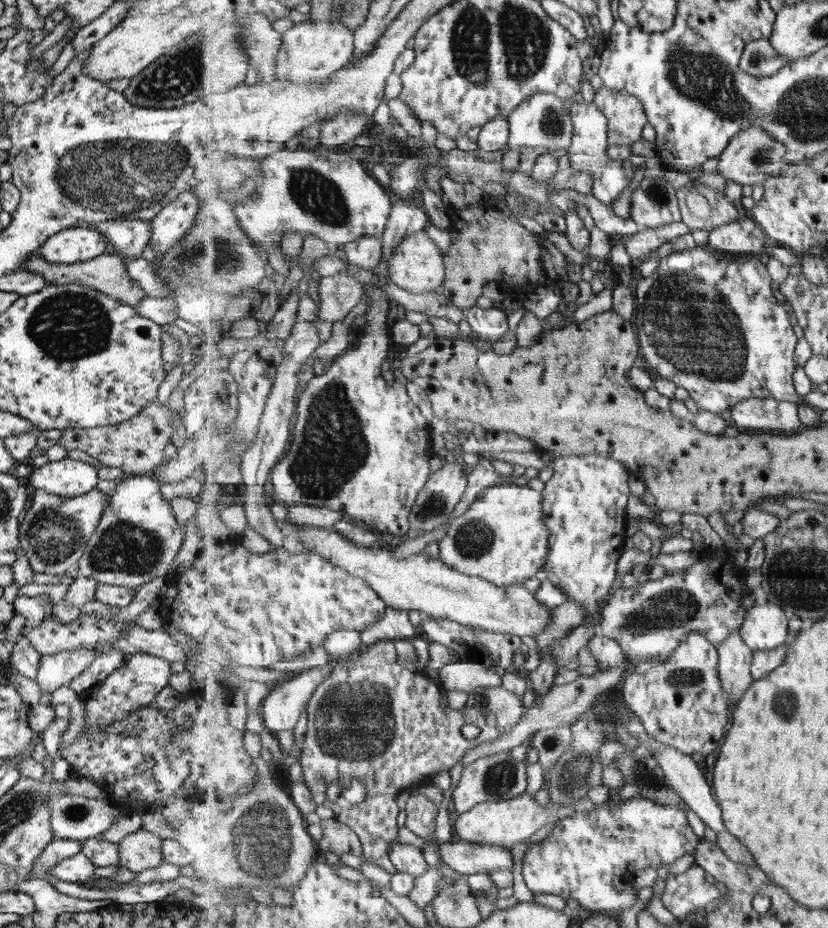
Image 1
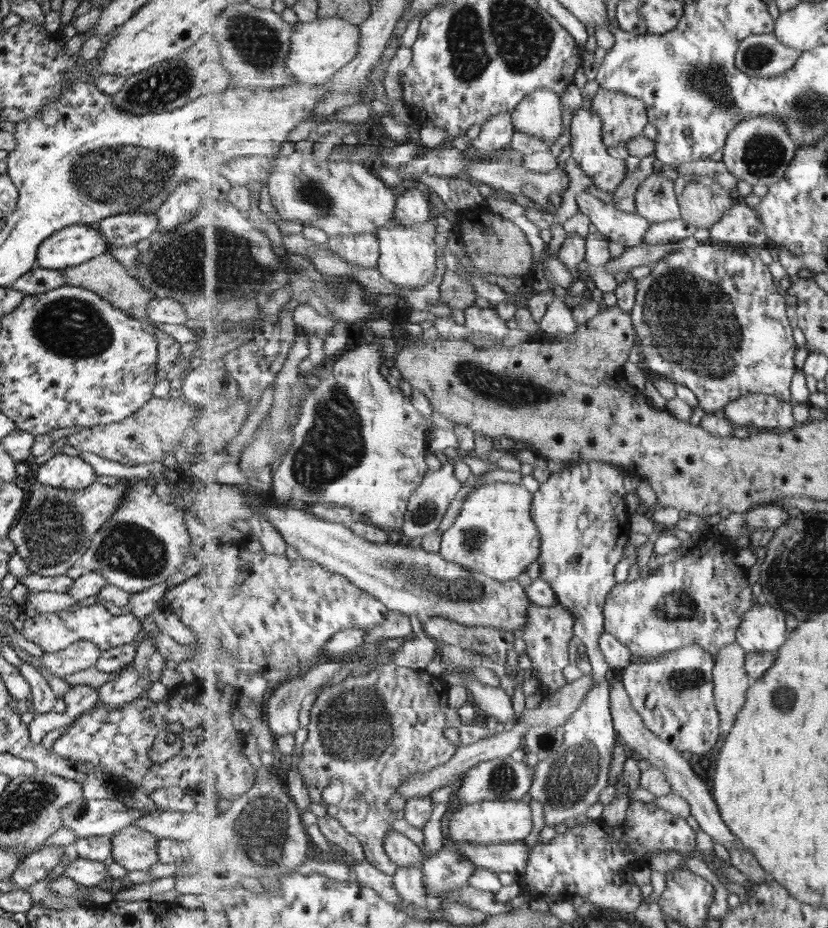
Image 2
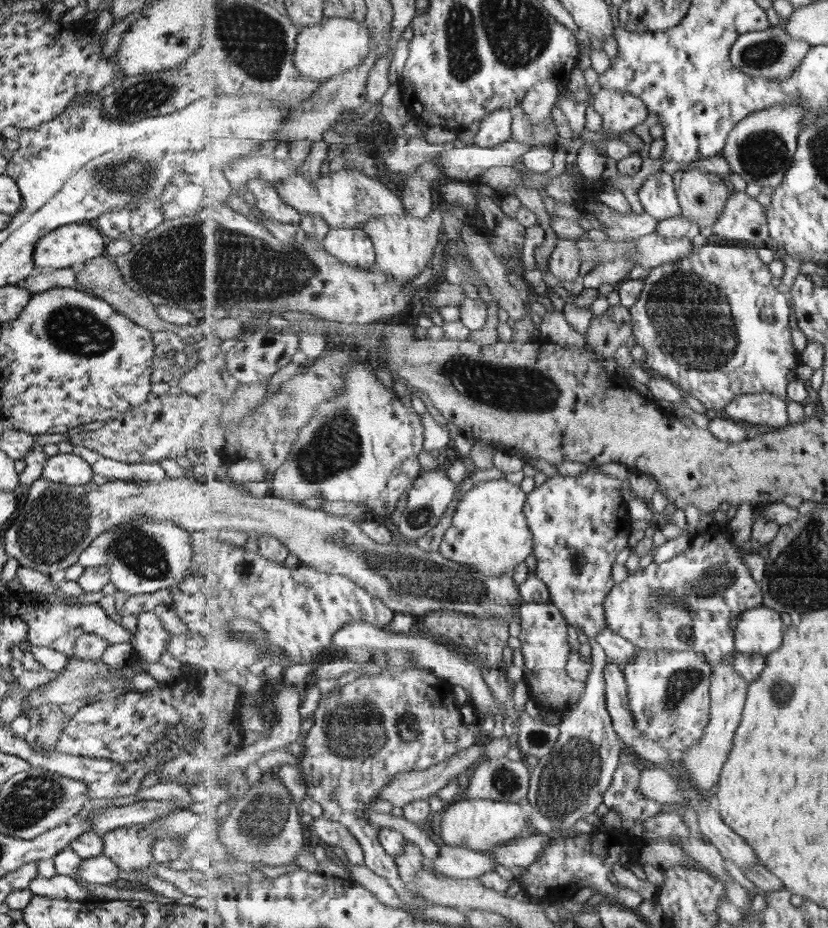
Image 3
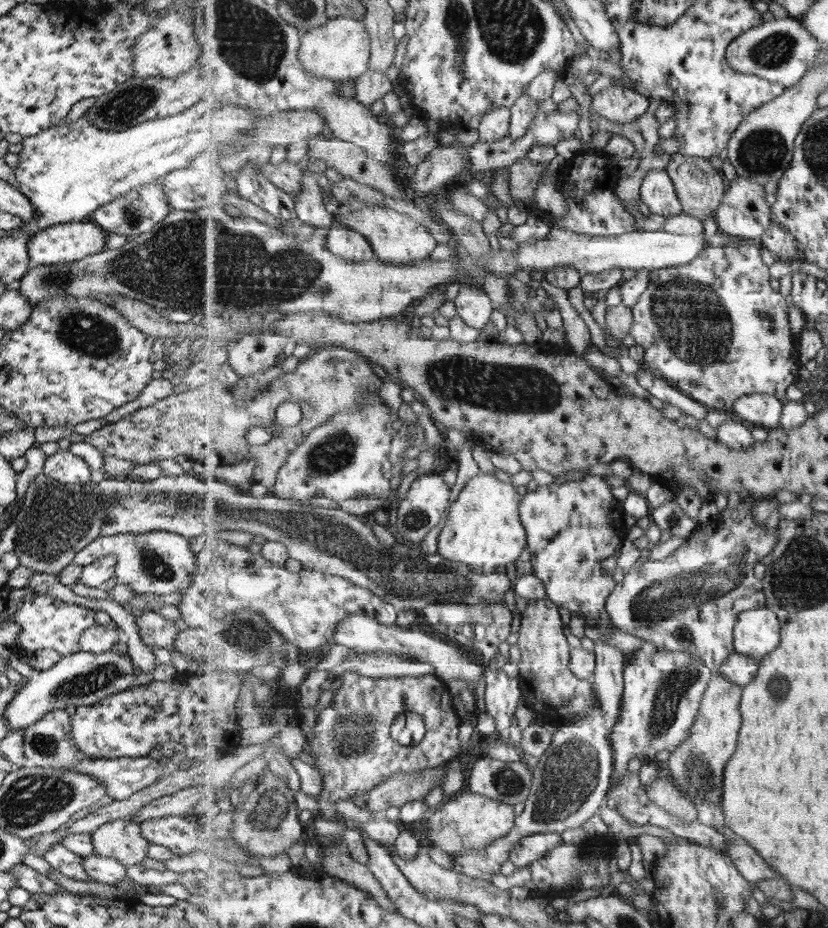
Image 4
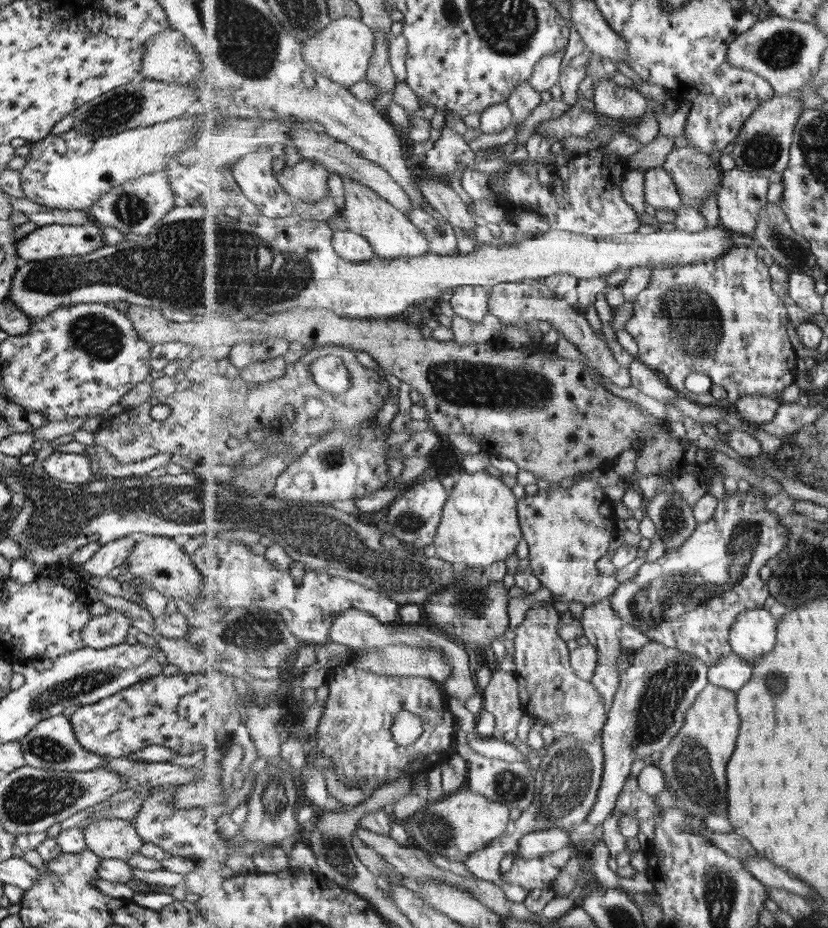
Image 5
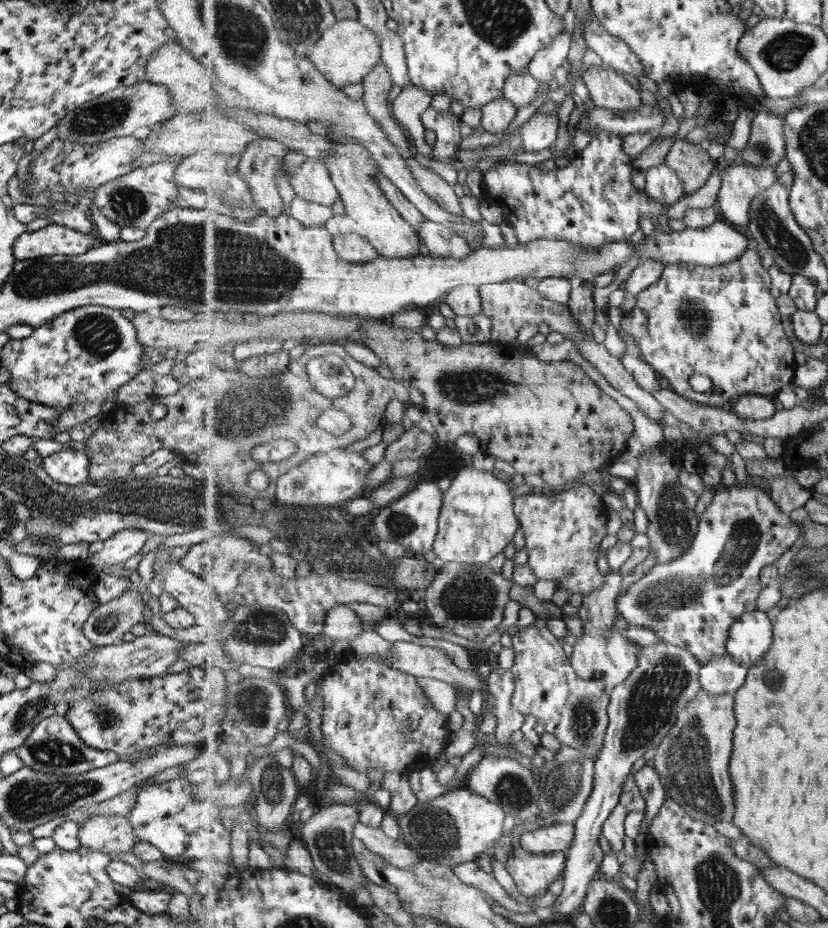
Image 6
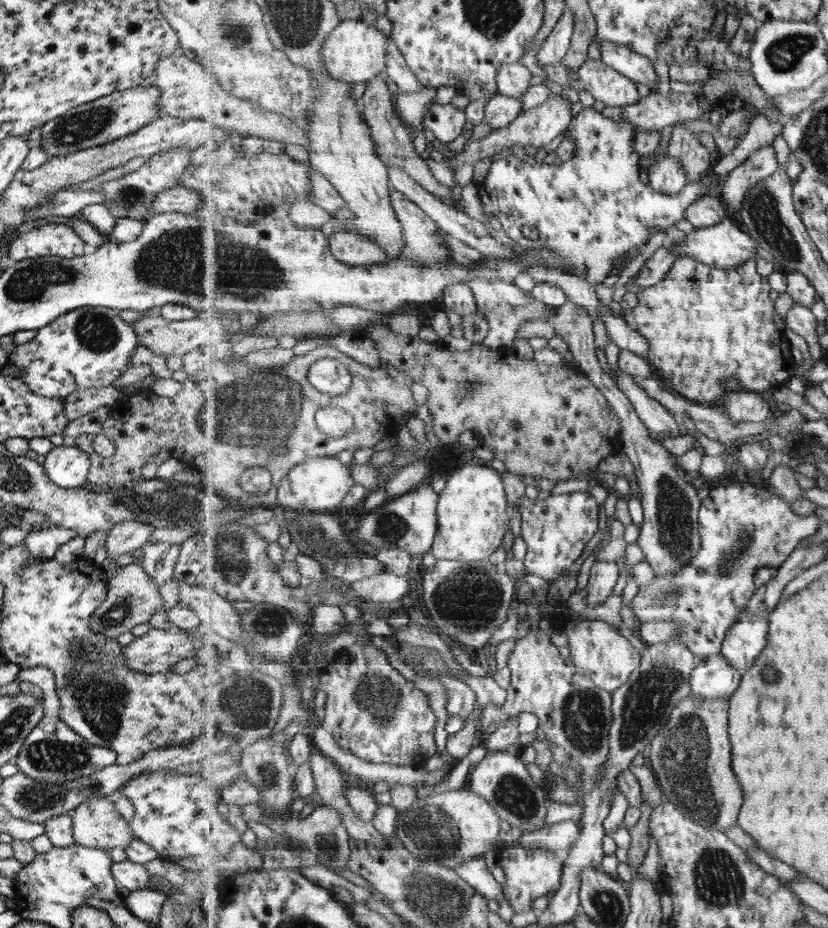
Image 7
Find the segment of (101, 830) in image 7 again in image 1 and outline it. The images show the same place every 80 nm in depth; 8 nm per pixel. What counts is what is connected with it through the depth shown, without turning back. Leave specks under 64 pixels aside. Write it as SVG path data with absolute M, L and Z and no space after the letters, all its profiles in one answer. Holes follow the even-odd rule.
M147 830L131 832L116 844L118 864L136 873L163 864L161 843L160 838Z

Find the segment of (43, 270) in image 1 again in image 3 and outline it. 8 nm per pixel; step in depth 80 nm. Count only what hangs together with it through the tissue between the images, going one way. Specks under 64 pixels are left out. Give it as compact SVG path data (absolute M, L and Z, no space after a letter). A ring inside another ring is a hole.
M105 254L89 259L83 263L82 269L79 272L75 272L76 282L86 288L91 288L95 295L100 296L109 306L113 307L113 310L119 312L128 318L133 324L148 330L149 332L167 332L167 330L177 330L176 324L171 324L161 320L156 313L156 306L148 302L148 298L141 293L134 292L120 278L118 274L118 268L114 266L114 262L109 257L105 257Z

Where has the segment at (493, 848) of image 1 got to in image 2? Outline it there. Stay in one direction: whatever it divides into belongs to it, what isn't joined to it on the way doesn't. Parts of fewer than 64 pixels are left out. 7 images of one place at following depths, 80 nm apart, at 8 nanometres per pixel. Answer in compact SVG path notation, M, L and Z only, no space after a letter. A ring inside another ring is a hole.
M523 841L509 844L471 844L455 843L460 853L476 864L477 869L489 869L493 872L509 872L516 879L523 876L528 865L532 848Z

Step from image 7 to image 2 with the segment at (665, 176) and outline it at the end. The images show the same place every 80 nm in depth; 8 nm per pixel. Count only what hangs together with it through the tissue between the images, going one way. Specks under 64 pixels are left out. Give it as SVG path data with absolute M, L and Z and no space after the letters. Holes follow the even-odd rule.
M652 174L636 190L636 213L656 222L681 219L681 208L675 196L675 184L669 178Z

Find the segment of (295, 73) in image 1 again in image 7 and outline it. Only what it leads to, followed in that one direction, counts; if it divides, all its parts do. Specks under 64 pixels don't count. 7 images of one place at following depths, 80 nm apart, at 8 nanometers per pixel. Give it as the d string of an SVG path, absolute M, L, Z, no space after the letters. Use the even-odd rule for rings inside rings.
M358 17L342 20L341 24L328 36L324 50L321 52L321 60L325 64L325 70L335 80L341 80L347 84L358 82L367 84L371 79L386 74L389 52L389 36Z

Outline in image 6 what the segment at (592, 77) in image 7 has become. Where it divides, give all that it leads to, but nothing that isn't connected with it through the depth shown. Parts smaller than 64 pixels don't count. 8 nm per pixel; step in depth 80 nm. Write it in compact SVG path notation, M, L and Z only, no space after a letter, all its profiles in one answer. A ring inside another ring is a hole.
M593 67L582 76L582 79L590 92L591 105L623 114L643 106L639 90L633 88L631 82L627 82L611 67Z

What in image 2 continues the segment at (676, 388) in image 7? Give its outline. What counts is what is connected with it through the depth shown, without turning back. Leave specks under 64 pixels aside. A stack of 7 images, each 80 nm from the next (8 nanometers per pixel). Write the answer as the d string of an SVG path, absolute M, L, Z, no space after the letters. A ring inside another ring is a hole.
M707 242L700 243L694 248L683 247L667 254L652 266L651 273L647 277L638 280L637 300L631 315L638 334L638 348L643 365L664 378L671 379L690 389L697 396L698 405L705 410L706 414L721 410L721 408L725 409L731 401L736 401L749 393L770 394L785 402L794 402L791 389L792 380L799 370L795 364L797 346L795 346L793 328L789 322L792 314L785 304L784 291L777 291L769 265L761 262L758 248L737 249Z

